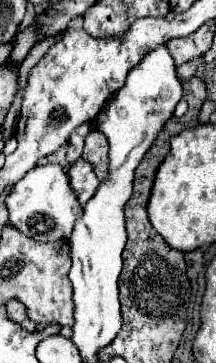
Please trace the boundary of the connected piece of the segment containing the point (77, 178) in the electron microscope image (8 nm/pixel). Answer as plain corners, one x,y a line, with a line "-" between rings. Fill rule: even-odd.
77,160
69,172
69,182
71,182
71,188
75,190
77,198
81,204
87,204
91,200
91,196
95,194
95,188
99,186
99,180
95,176
95,172
91,172
91,164
87,164
87,160

